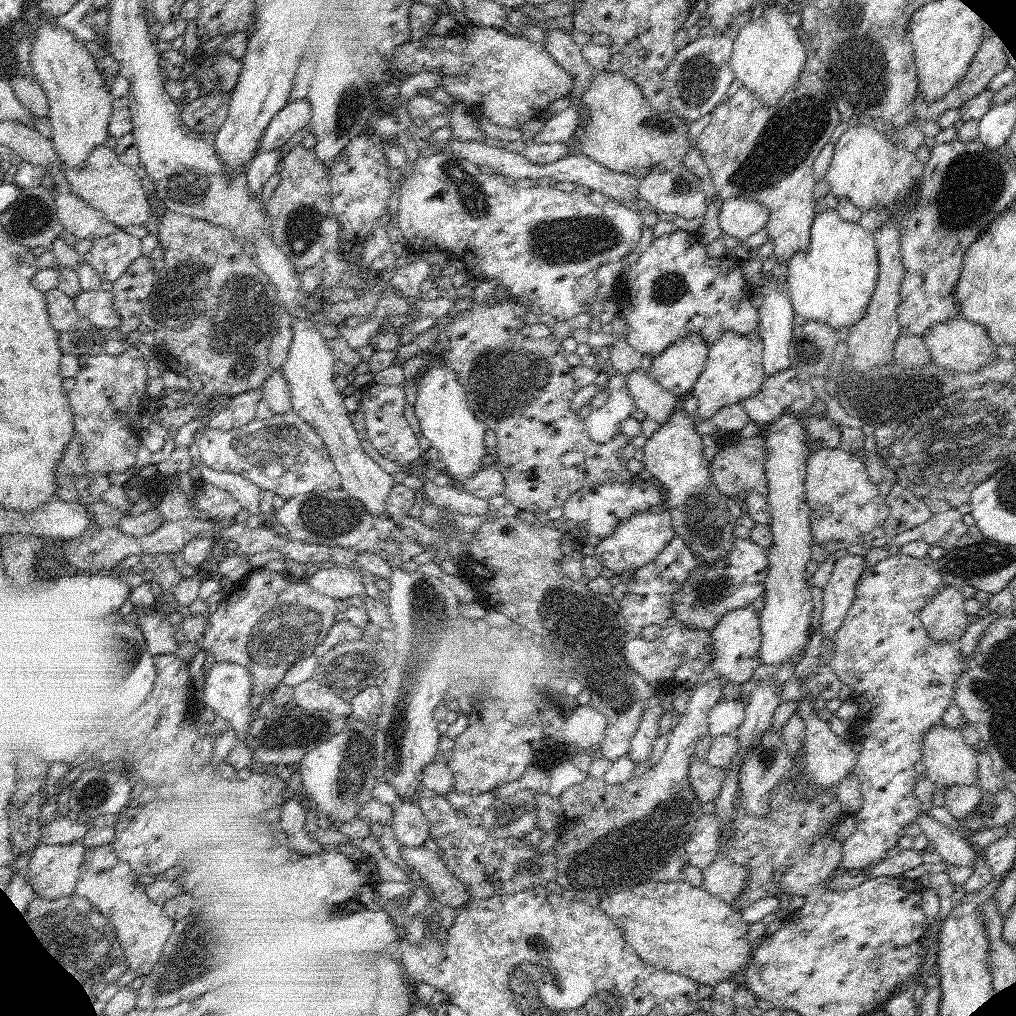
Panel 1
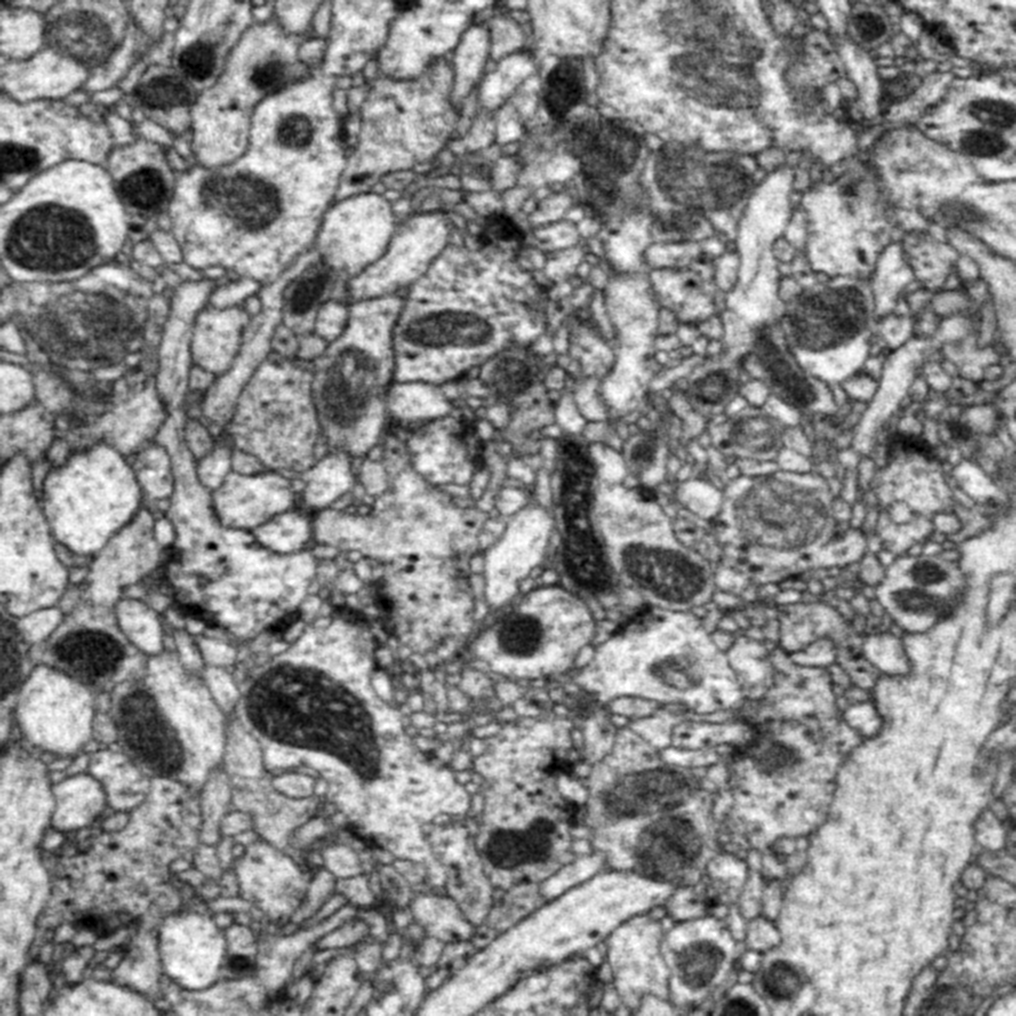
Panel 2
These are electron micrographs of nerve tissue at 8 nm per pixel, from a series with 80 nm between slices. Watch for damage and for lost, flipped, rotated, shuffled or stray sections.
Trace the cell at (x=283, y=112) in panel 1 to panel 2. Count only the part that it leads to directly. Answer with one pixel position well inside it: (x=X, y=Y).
(x=442, y=917)

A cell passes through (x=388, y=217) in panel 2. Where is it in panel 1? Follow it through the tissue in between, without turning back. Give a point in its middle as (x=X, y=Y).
(x=786, y=617)

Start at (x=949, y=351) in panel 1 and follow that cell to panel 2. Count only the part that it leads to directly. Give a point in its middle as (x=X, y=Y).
(x=4, y=388)

